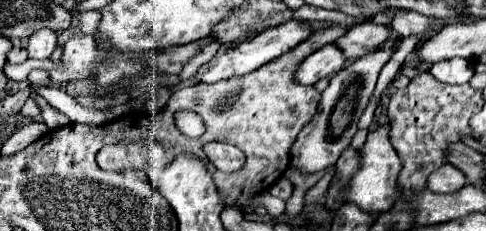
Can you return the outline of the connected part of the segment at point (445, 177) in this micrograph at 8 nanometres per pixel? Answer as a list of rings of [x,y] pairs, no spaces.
[[[445,164],[445,168],[439,168],[429,176],[427,188],[435,194],[451,194],[451,192],[461,190],[465,182],[467,178],[459,168],[455,168],[453,164]]]

